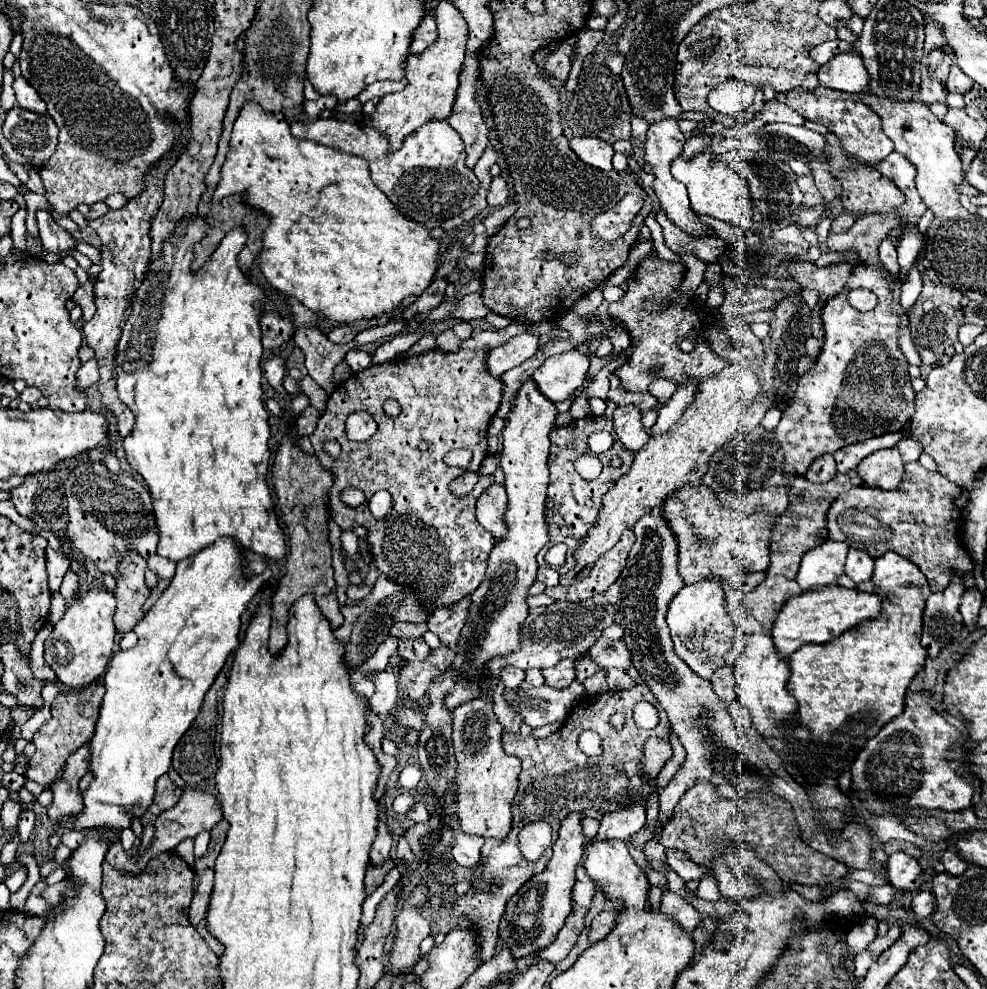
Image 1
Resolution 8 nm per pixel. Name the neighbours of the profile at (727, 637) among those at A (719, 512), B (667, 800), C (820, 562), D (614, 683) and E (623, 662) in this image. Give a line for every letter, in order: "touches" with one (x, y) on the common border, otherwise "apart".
A: touches (700, 580)
B: touches (672, 640)
C: apart
D: apart
E: apart

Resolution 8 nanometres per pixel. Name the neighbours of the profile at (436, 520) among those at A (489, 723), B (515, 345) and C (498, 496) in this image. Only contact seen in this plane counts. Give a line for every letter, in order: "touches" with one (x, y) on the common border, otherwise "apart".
A: apart
B: touches (485, 368)
C: touches (476, 516)

